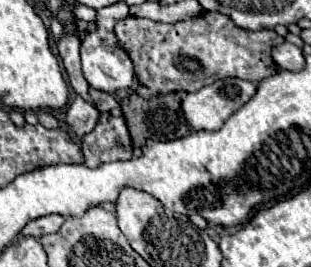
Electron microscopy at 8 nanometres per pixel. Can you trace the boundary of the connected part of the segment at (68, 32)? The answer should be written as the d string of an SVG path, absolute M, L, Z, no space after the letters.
M70 24L64 26L64 32L58 40L58 52L62 56L62 62L64 62L64 68L68 72L68 78L70 78L70 84L72 88L76 90L76 94L80 94L82 98L90 100L88 96L88 82L82 74L82 68L80 68L80 38L74 36L74 30Z

